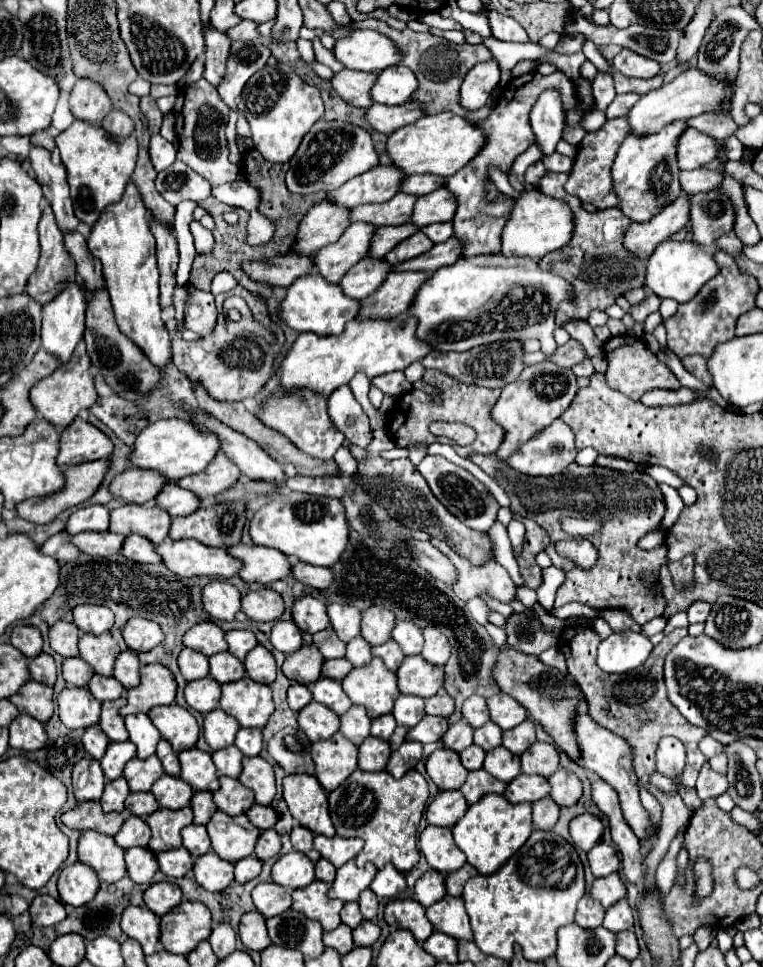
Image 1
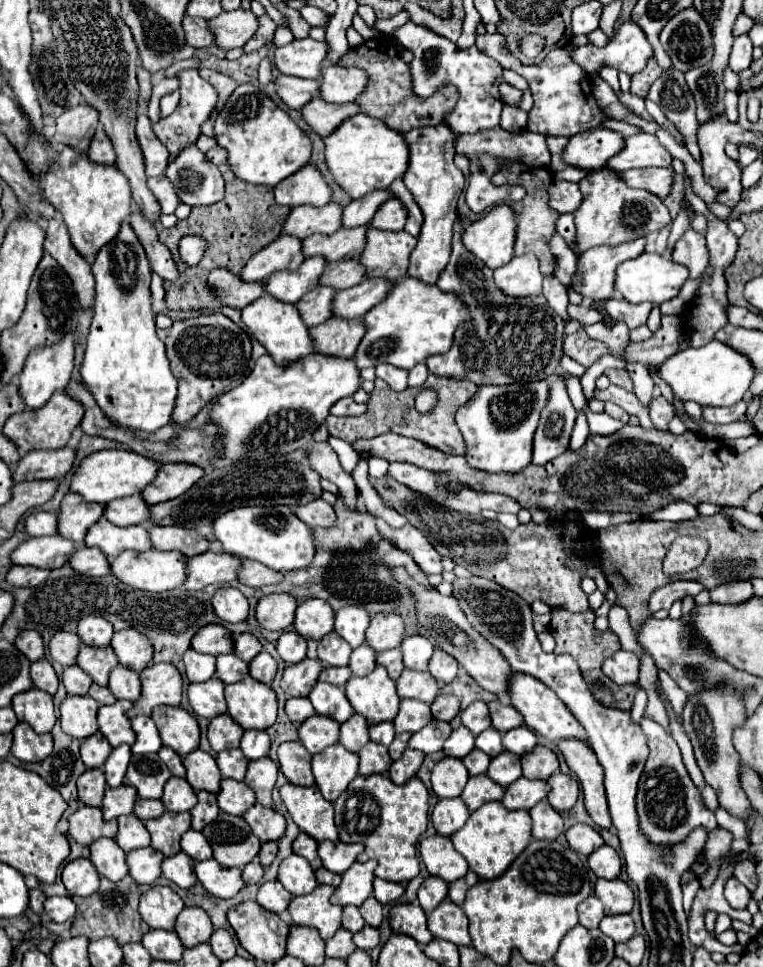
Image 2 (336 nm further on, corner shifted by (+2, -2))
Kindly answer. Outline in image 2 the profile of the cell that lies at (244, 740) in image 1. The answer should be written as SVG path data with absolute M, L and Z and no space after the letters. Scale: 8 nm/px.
M246 730L242 736L242 744L240 744L244 756L248 760L258 760L264 758L270 750L270 738L266 732L260 730Z

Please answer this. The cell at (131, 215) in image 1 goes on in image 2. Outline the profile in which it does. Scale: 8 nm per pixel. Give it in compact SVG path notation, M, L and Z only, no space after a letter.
M122 222L118 236L100 248L92 264L92 274L96 278L96 298L94 298L94 318L88 334L84 364L80 368L82 380L88 386L88 390L94 394L96 402L100 404L100 408L108 418L132 430L156 432L158 428L172 424L178 382L170 372L170 362L164 352L164 342L156 334L152 292L150 292L152 268L140 240L136 238L128 222Z

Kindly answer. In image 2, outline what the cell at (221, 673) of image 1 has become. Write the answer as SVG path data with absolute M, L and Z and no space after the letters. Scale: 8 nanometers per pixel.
M228 654L228 656L218 656L216 658L216 676L224 684L240 682L246 674L248 674L248 664L244 660L240 660L238 656Z

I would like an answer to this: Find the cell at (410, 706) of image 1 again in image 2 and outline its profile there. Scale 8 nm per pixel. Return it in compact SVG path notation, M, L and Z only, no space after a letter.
M402 700L398 716L394 718L394 728L398 734L402 732L418 732L432 720L430 706L420 700Z

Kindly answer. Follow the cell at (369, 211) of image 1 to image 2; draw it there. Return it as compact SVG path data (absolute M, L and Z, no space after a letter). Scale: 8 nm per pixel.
M370 226L340 228L336 234L312 234L304 240L306 256L324 256L328 262L360 256L366 246L366 232Z

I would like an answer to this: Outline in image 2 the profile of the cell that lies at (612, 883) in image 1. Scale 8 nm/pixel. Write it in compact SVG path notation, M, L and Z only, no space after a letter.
M598 878L594 886L594 894L604 904L606 914L624 914L630 912L634 906L634 894L630 886L620 878L616 880Z

